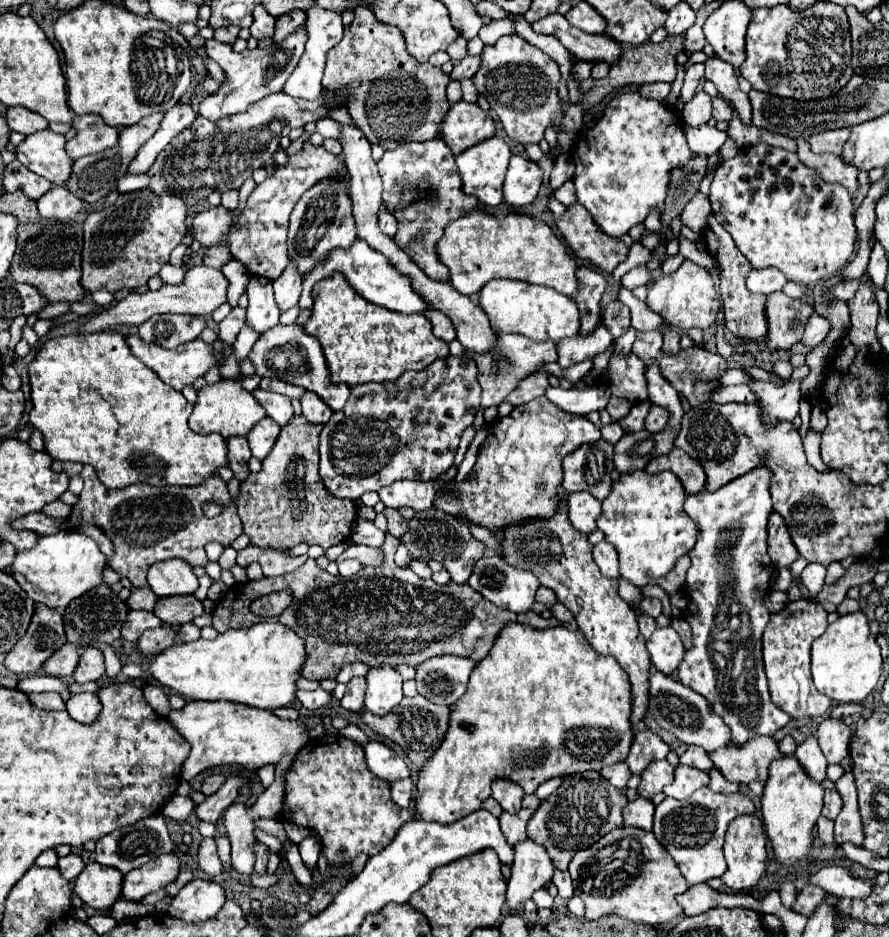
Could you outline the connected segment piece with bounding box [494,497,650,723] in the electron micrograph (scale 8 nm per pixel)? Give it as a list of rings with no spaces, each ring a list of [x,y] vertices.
[[[566,499],[558,501],[556,513],[548,519],[526,519],[520,525],[500,527],[494,531],[500,541],[500,557],[516,567],[530,571],[538,577],[540,585],[552,589],[560,603],[564,603],[584,633],[588,643],[600,655],[612,655],[628,673],[632,683],[632,723],[644,719],[648,707],[648,671],[650,655],[646,639],[638,631],[636,615],[632,607],[618,595],[618,581],[606,579],[592,559],[592,545],[586,533],[572,527],[568,519]]]

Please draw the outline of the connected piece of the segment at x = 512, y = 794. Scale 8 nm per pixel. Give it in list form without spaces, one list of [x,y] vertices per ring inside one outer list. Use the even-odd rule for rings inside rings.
[[[500,777],[500,779],[492,781],[492,797],[502,805],[504,811],[516,813],[520,809],[520,801],[524,797],[524,791],[514,781]]]

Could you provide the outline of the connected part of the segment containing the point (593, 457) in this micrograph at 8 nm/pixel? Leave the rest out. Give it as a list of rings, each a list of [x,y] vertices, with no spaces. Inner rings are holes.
[[[604,439],[582,445],[562,459],[566,493],[588,491],[596,499],[606,499],[612,489],[612,445]]]

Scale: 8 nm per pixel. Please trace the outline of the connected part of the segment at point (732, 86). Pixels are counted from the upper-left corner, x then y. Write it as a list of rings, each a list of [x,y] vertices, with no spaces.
[[[712,55],[706,59],[706,79],[710,79],[718,87],[722,97],[734,103],[740,119],[744,123],[750,123],[750,117],[752,117],[750,101],[748,101],[748,95],[742,93],[738,87],[738,77],[734,73],[734,67],[722,61],[718,55]]]

